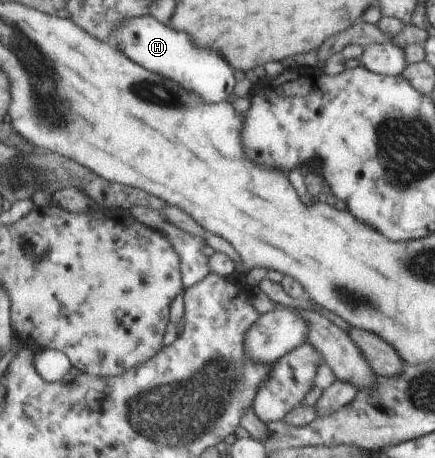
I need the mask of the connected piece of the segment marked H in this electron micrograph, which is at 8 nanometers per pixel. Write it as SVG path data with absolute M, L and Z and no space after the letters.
M139 16L118 24L114 28L114 39L119 49L135 63L177 82L207 103L225 102L235 91L235 69L223 53L209 46L198 46L189 32L177 31L175 26L165 25L154 16Z

